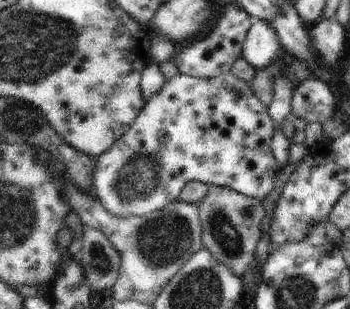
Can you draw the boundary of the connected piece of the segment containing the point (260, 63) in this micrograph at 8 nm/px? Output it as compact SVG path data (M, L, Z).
M255 20L249 28L242 49L242 57L255 69L267 69L283 49L277 32L263 20Z

